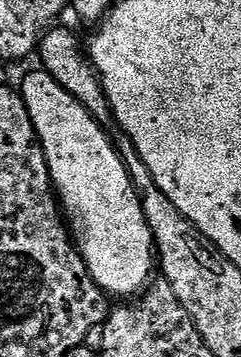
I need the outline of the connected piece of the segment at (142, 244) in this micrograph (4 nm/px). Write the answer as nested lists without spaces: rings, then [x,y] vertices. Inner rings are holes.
[[[37,70],[30,73],[18,85],[18,91],[26,102],[30,122],[34,126],[36,137],[40,139],[48,163],[52,186],[62,215],[76,247],[80,249],[80,256],[86,262],[88,273],[91,274],[97,288],[109,297],[135,297],[143,292],[153,279],[152,268],[154,272],[158,257],[156,243],[152,240],[152,231],[142,214],[142,206],[136,196],[136,187],[132,185],[128,168],[116,152],[113,137],[108,137],[104,133],[107,131],[90,115],[86,106],[82,106],[82,102],[74,98],[74,94],[62,90],[62,86],[58,86],[58,82],[54,82],[54,78],[48,72]]]

